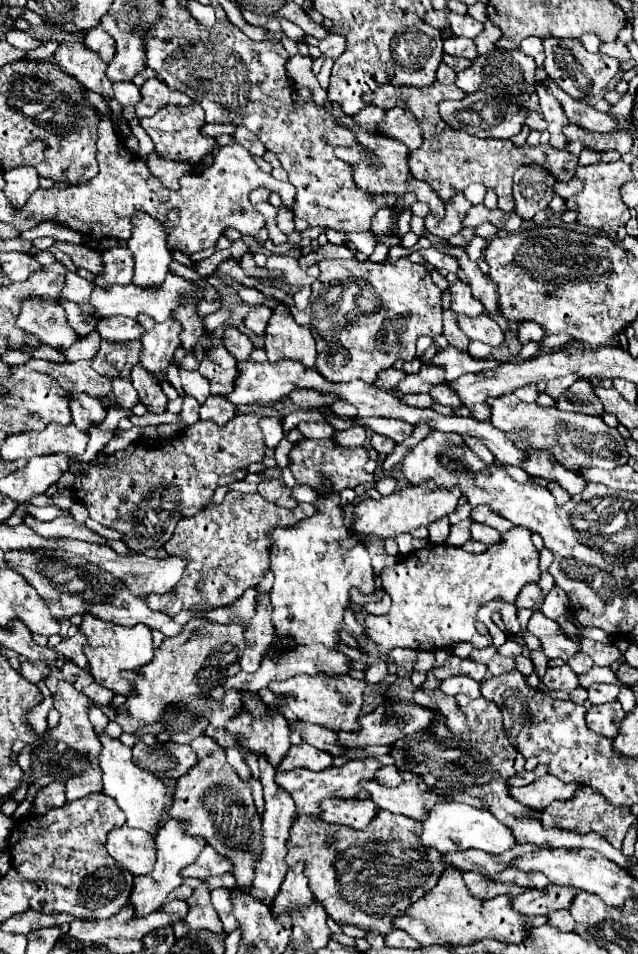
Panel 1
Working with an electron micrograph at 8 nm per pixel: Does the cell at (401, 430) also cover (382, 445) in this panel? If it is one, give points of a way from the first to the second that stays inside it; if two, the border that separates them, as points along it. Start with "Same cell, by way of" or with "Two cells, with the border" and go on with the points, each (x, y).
Two cells, with the border (370, 433), (382, 434), (382, 436), (392, 439), (396, 445)

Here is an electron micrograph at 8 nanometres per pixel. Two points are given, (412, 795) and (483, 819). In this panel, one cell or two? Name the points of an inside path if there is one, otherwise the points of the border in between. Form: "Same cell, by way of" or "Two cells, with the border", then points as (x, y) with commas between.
Two cells, with the border (419, 821), (426, 819), (427, 811), (430, 811), (431, 807), (439, 801), (459, 801), (459, 803), (466, 803), (481, 809), (486, 808)

